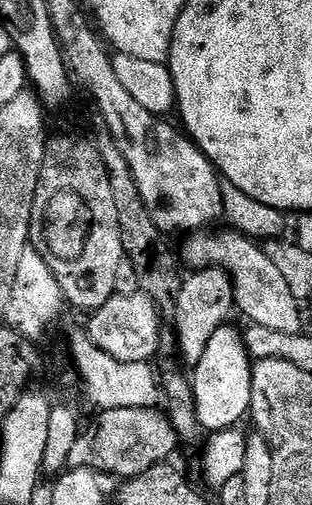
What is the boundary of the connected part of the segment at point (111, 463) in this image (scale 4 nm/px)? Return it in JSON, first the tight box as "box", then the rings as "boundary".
{"box":[67,407,181,481],"boundary":[[[108,407],[98,412],[95,424],[84,430],[73,445],[73,453],[69,453],[67,467],[92,467],[94,471],[107,475],[120,475],[126,481],[153,469],[159,463],[166,463],[171,454],[181,447],[179,435],[173,429],[170,420],[162,410],[155,407]]]}

